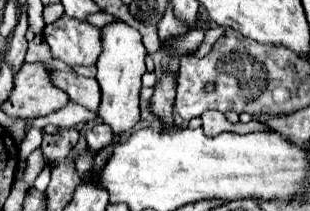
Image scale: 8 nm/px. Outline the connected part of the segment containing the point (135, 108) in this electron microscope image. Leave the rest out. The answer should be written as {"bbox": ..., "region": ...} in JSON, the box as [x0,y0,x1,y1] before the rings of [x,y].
{"bbox":[93,22,145,170],"region":[[[115,22],[103,30],[103,54],[97,62],[97,82],[101,86],[101,106],[99,118],[111,126],[113,140],[105,148],[93,154],[93,170],[101,170],[113,154],[113,148],[121,142],[121,134],[129,132],[139,122],[139,90],[141,90],[141,76],[145,74],[145,46],[141,42],[141,34],[129,24]]]}

